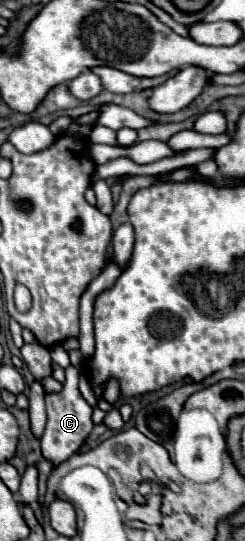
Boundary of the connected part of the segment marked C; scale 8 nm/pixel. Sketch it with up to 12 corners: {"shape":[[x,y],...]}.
{"shape":[[70,365],[46,395],[42,457],[58,467],[90,435],[92,407]]}

